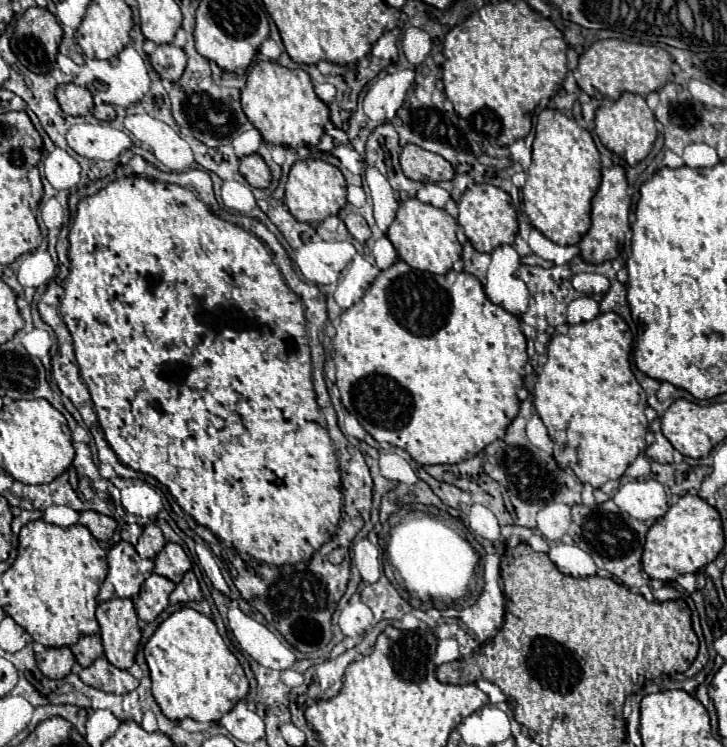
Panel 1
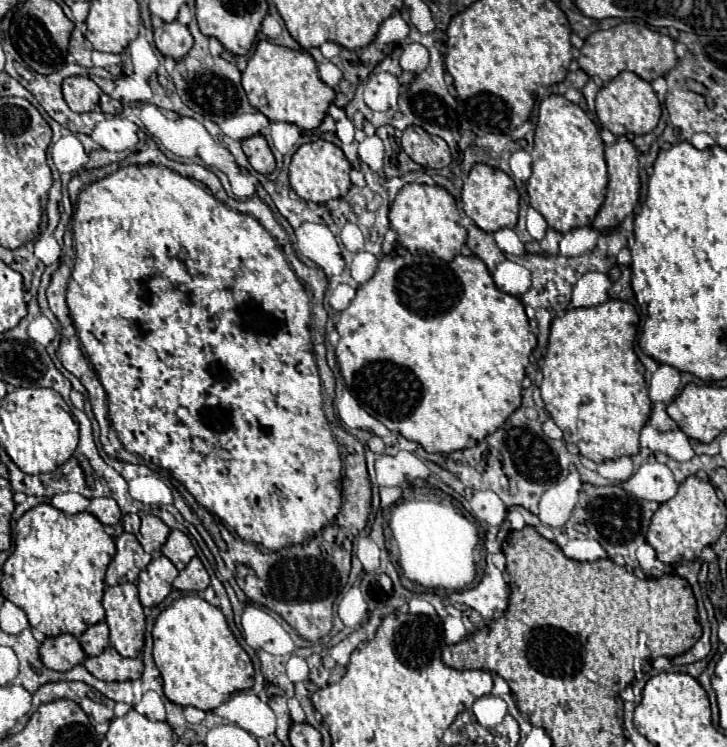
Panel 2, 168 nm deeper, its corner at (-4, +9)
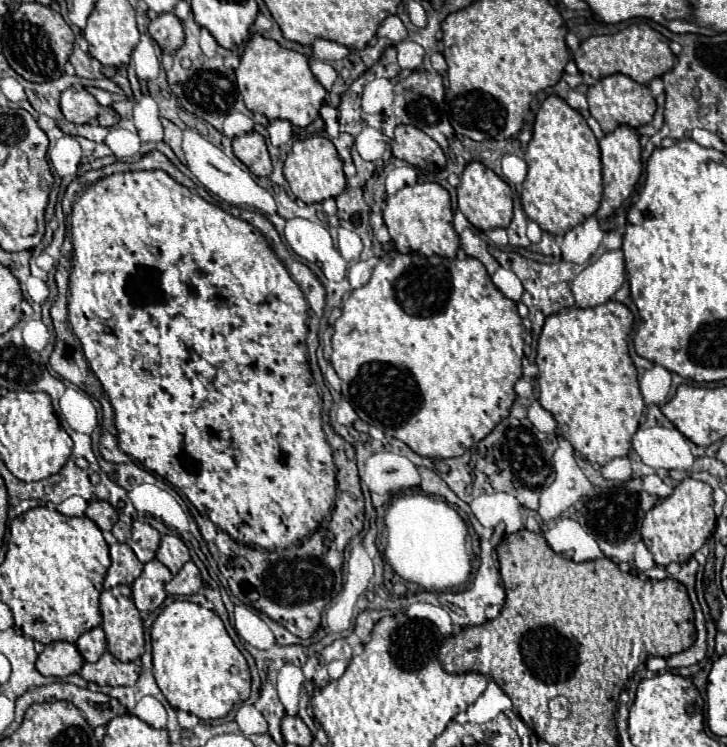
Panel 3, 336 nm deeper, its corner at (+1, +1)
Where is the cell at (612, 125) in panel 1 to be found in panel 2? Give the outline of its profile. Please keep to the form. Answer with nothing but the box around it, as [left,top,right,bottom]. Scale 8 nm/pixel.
[596,71,660,137]

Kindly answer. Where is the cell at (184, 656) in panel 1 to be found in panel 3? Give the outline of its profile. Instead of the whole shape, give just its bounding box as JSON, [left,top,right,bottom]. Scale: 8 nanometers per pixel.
[151,599,249,719]

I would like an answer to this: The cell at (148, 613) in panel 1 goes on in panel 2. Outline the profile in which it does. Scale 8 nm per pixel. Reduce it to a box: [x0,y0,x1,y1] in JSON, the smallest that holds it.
[138,555,178,607]

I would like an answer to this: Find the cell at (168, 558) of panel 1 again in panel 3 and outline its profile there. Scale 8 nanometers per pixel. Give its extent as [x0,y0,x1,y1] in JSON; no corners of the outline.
[157,535,191,575]

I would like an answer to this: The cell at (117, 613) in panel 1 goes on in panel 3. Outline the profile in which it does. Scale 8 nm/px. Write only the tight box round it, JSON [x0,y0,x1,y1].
[101,585,143,661]

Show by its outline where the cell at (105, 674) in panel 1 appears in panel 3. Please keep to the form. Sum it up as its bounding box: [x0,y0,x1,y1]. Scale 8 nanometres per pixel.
[79,651,141,687]

